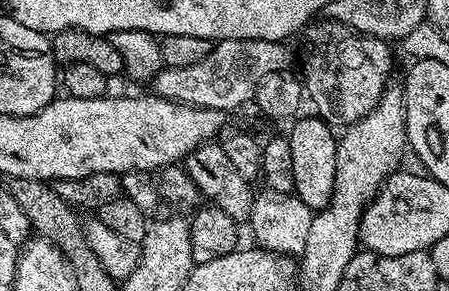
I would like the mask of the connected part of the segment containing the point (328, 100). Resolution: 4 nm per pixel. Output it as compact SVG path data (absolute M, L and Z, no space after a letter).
M327 17L309 23L302 32L303 39L304 44L301 45L300 51L298 47L298 67L300 63L298 71L302 76L303 94L316 110L313 112L332 125L337 125L336 123L347 125L362 121L362 117L366 117L366 113L370 113L374 105L378 105L382 93L393 78L392 51L388 48L391 46L385 40L363 35Z

